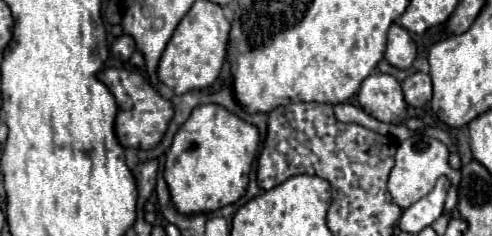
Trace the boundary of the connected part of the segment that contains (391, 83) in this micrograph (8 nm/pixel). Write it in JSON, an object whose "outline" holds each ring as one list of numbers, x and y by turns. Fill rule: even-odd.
{"outline":[[374,72,362,82,358,102,366,114,380,122,402,124,408,114,408,104,404,100,400,82,382,72]]}

